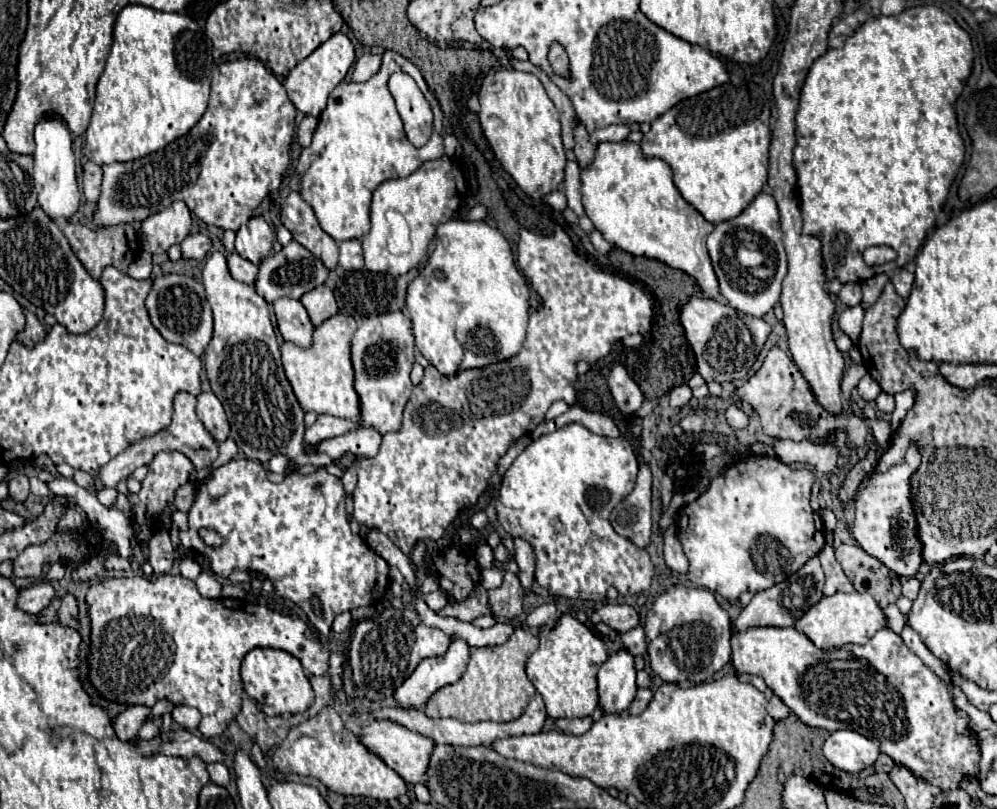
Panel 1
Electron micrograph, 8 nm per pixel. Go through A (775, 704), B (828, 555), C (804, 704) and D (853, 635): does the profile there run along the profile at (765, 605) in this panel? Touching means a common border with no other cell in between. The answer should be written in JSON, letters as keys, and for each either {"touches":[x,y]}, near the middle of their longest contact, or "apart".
{"A":"apart","B":{"touches":[824,575]},"C":{"touches":[763,626]},"D":{"touches":[808,609]}}

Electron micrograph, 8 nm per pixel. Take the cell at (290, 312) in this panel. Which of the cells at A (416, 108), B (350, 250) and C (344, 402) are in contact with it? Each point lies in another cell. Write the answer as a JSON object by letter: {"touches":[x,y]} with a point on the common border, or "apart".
{"A":"apart","B":"apart","C":{"touches":[302,347]}}

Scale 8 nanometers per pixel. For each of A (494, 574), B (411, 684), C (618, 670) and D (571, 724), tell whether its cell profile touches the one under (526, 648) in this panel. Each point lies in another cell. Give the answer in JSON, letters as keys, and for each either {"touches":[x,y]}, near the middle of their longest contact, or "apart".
{"A":"apart","B":{"touches":[450,683]},"C":"apart","D":"apart"}

